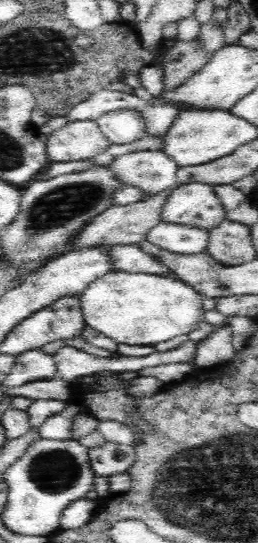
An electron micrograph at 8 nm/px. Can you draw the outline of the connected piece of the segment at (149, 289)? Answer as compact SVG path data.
M110 271L103 278L90 283L83 292L83 310L86 325L104 333L112 341L155 347L172 341L178 336L189 336L192 332L200 330L201 325L207 322L204 299L192 286L171 278L170 275Z

